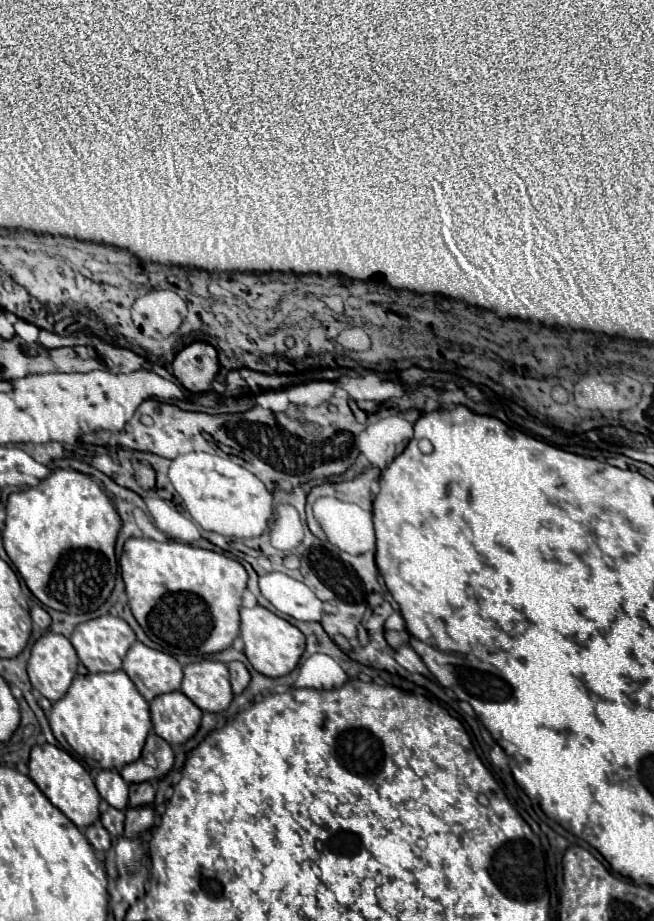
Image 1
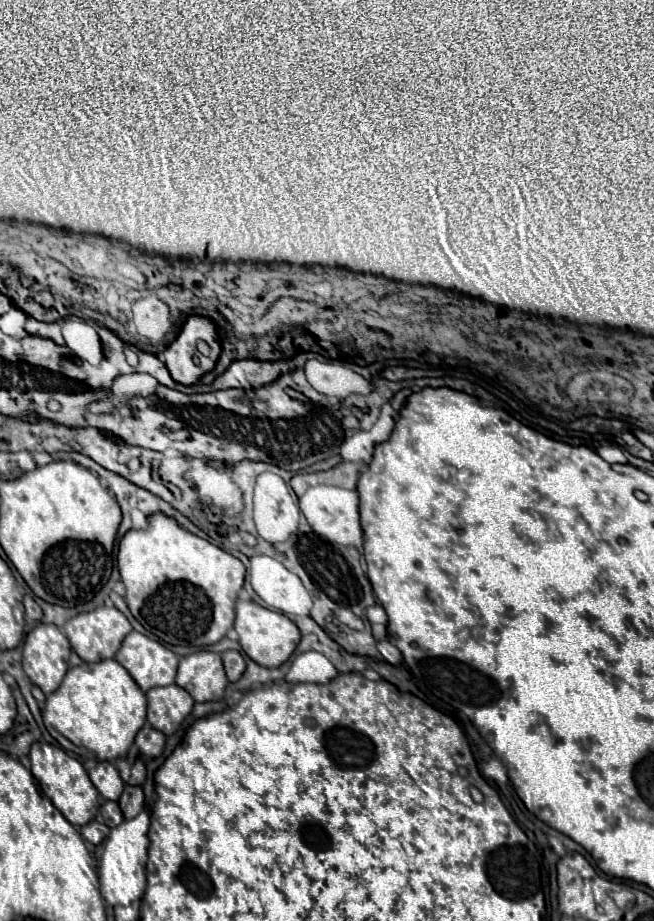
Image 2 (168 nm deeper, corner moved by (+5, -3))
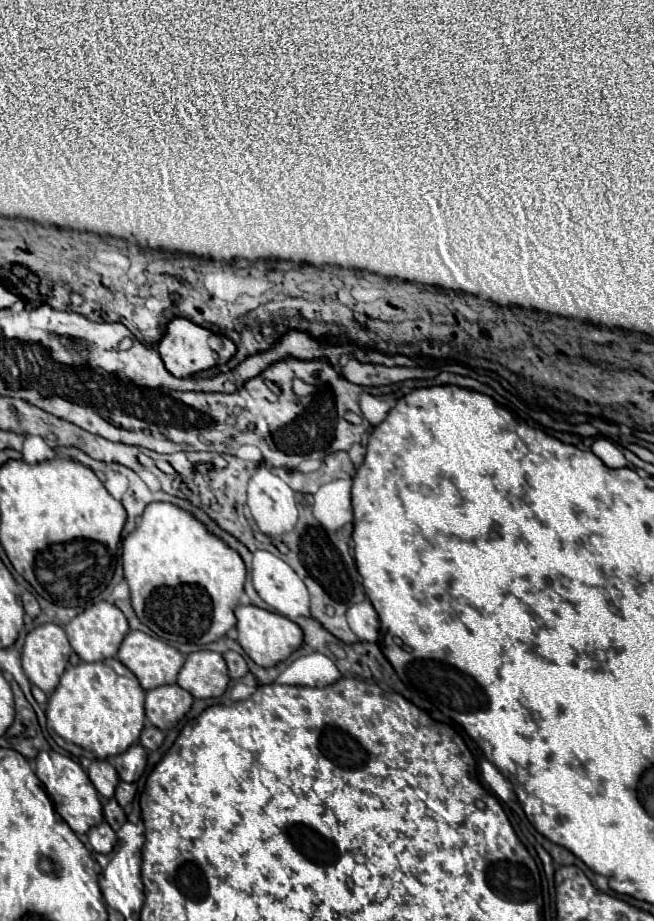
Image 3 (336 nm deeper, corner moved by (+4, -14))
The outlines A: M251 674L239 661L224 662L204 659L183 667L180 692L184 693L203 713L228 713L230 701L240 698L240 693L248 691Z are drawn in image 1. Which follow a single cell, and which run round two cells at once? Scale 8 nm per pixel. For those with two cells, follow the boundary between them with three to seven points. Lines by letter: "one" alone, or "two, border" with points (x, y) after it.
A: two, border (227, 664), (229, 685), (236, 698)

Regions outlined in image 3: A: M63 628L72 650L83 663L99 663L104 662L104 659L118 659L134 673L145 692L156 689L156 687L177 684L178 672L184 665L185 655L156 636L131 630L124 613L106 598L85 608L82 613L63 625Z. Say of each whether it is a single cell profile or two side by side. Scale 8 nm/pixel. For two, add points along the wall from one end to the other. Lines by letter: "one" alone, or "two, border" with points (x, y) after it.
A: two, border (131, 630), (119, 645), (115, 657)

